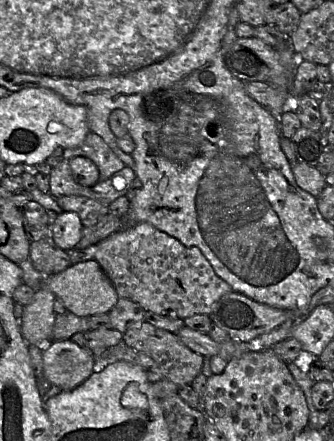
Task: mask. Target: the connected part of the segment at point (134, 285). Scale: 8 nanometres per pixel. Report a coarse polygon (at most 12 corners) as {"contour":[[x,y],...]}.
{"contour":[[147,222],[96,244],[118,298],[185,319],[232,291]]}

